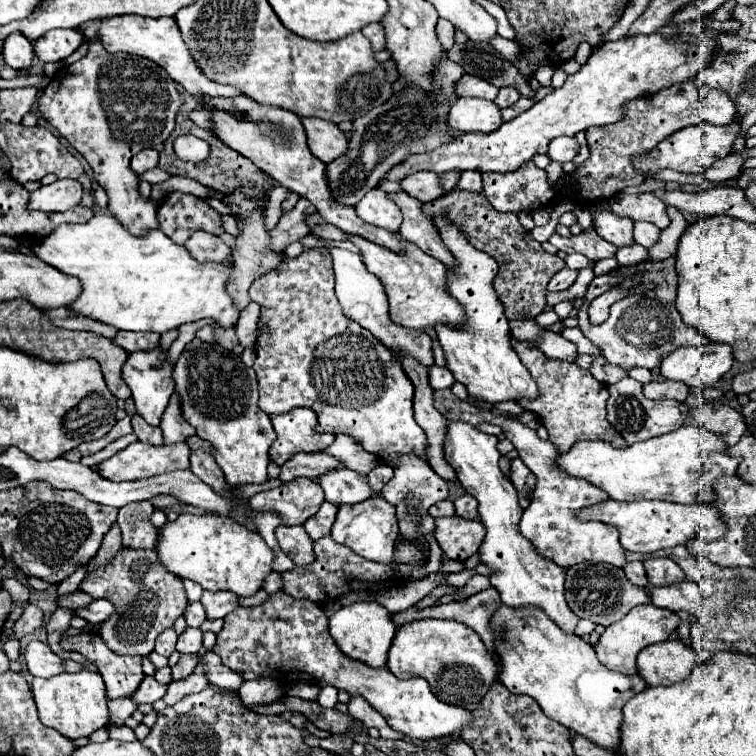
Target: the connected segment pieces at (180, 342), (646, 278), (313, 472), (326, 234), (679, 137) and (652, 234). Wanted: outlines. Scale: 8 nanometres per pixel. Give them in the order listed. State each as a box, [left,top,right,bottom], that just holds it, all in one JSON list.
[[167,319,215,364],[579,259,711,369],[281,451,345,481],[305,213,347,241],[633,123,741,177],[635,223,659,247]]

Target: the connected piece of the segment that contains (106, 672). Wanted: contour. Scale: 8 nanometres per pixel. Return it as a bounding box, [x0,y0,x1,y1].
[61,633,145,699]

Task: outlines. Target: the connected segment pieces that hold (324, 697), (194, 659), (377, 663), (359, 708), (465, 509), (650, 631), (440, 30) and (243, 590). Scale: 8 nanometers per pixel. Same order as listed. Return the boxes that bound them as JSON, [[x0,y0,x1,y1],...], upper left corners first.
[[317,687,338,708],[171,655,199,681],[329,603,397,669],[348,696,403,739],[455,495,479,521],[595,605,681,675],[437,19,455,51],[157,513,273,597]]

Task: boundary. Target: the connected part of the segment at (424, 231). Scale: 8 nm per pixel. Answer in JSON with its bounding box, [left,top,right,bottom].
[387,191,457,269]

